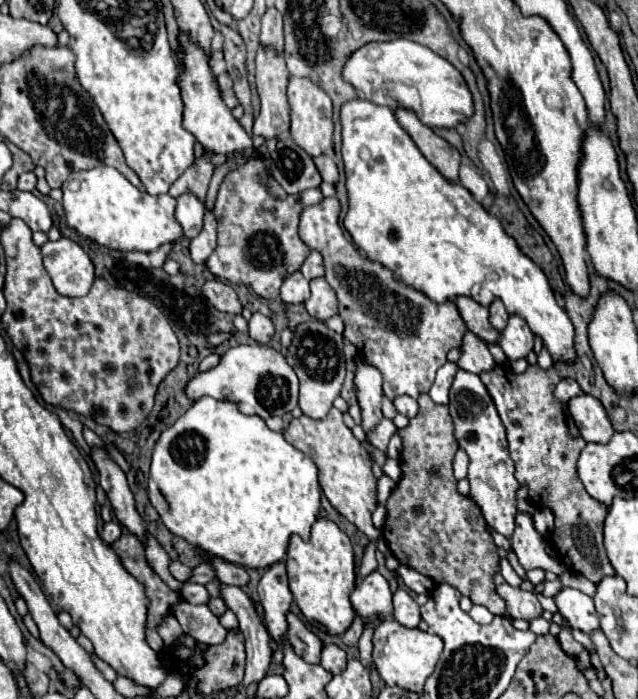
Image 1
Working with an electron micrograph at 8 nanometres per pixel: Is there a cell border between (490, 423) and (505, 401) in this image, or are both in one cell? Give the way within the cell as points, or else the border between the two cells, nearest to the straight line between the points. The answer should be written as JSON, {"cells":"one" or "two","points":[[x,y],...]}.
{"cells":"two","points":[[480,375],[483,385],[486,385],[486,388],[489,390],[504,425],[510,458],[512,458],[515,464],[515,477],[521,487]]}

